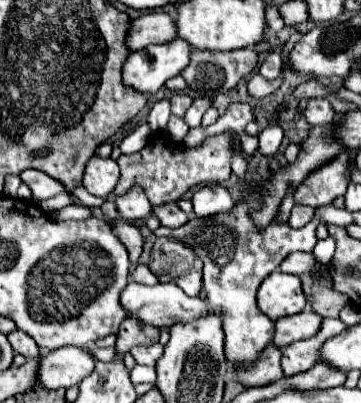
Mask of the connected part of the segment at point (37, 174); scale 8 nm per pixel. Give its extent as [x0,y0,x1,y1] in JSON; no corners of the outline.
[20,169,66,201]

